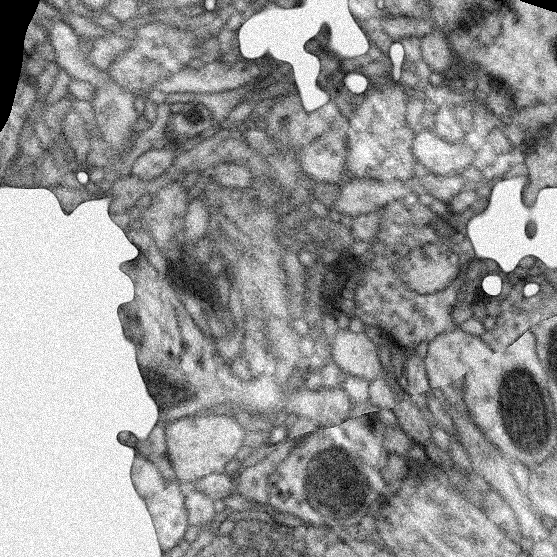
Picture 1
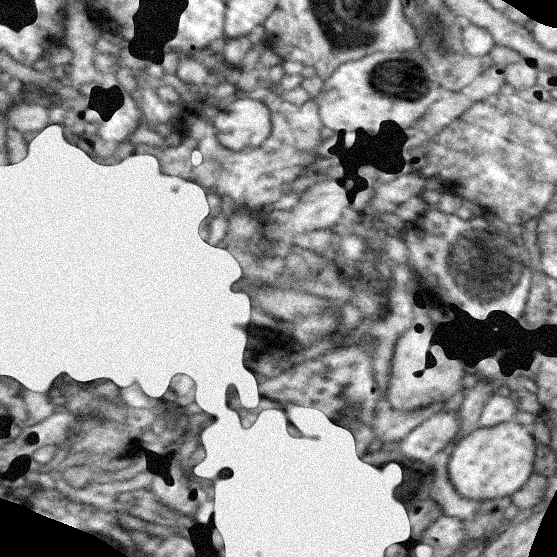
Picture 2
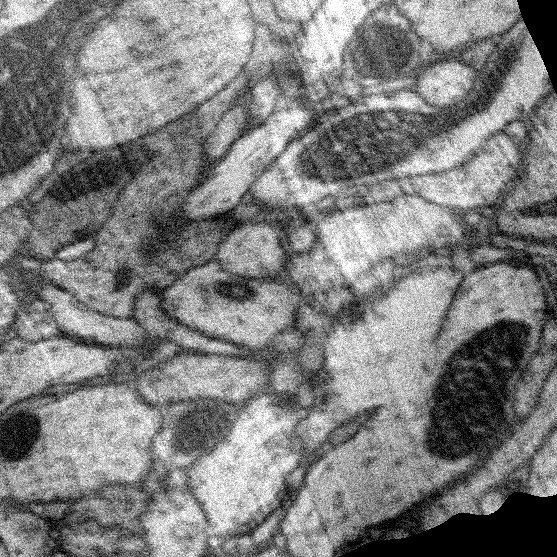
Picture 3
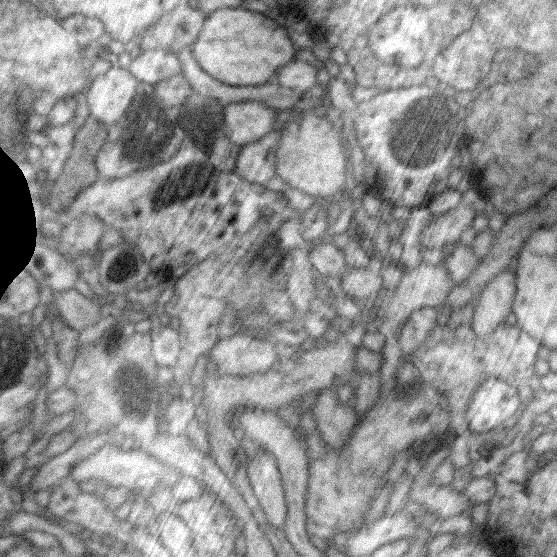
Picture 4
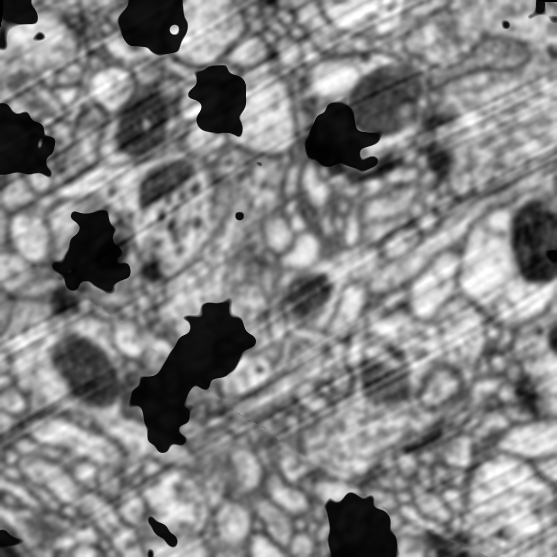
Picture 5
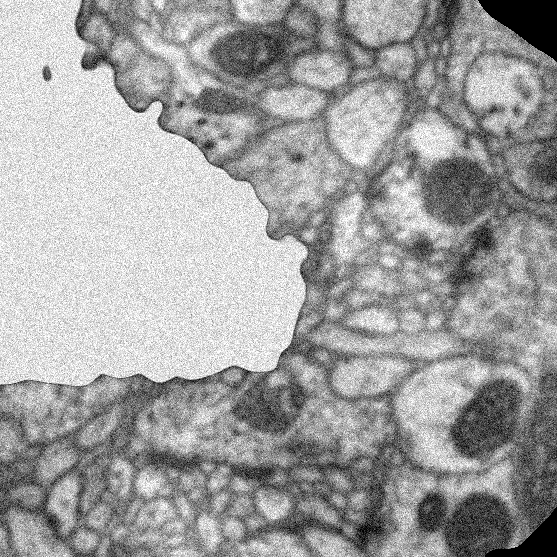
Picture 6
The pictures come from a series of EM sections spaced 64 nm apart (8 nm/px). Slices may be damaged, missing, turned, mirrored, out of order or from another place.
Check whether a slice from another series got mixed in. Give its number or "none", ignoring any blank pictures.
3

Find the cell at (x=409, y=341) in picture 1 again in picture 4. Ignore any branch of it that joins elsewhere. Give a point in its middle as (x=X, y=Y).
(x=448, y=372)

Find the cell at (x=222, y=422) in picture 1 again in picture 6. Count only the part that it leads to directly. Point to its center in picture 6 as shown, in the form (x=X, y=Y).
(x=367, y=119)

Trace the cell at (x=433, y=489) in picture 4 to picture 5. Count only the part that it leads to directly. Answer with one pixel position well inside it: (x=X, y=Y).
(x=430, y=503)

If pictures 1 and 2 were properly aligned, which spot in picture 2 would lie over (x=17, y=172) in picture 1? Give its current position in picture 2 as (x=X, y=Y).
(x=142, y=504)

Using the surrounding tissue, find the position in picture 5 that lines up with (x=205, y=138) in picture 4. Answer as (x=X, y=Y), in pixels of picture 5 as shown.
(x=168, y=112)

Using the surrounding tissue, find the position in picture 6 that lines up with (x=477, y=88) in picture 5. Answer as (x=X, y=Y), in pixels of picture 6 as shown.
(x=539, y=240)

